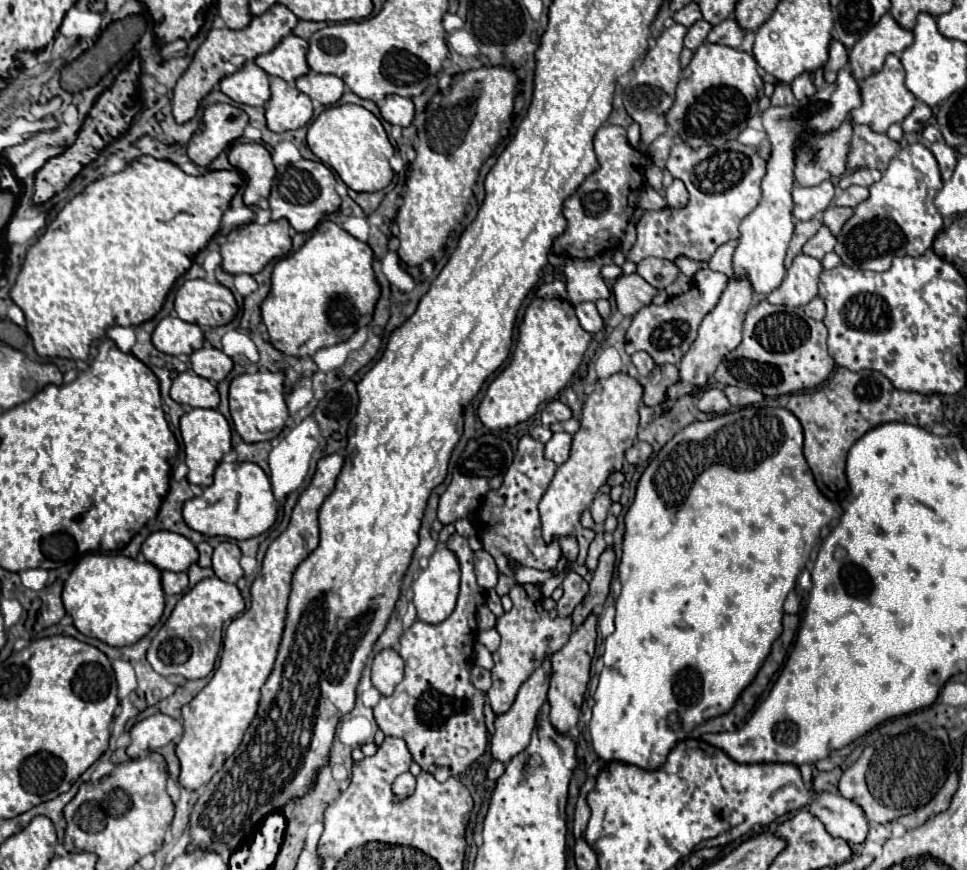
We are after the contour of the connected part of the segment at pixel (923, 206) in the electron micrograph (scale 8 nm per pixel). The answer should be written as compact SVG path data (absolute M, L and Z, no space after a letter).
M912 143L900 149L900 153L890 161L888 169L884 171L882 179L870 187L870 197L854 209L854 215L842 227L840 235L836 237L838 243L834 251L840 255L842 263L856 269L870 269L870 271L888 271L894 257L910 255L920 257L926 249L932 247L934 237L942 229L942 215L934 207L934 197L942 187L940 169L936 157L924 143Z

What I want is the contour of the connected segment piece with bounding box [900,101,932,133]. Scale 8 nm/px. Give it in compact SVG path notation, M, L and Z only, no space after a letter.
M918 101L918 105L914 105L912 113L900 125L902 125L904 133L916 133L916 131L922 131L928 125L930 117L932 117L932 109L926 103Z

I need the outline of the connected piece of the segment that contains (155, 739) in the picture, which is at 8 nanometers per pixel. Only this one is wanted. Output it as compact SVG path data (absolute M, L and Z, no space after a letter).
M152 715L136 723L130 731L132 743L128 745L128 757L138 757L140 751L156 751L182 735L182 721L168 715Z

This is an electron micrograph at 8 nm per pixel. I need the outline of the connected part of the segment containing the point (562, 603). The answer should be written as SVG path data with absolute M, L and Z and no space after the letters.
M570 569L562 581L562 589L564 589L564 595L560 597L556 611L560 617L568 617L572 615L574 607L586 597L588 583L578 573L574 573L574 569Z

